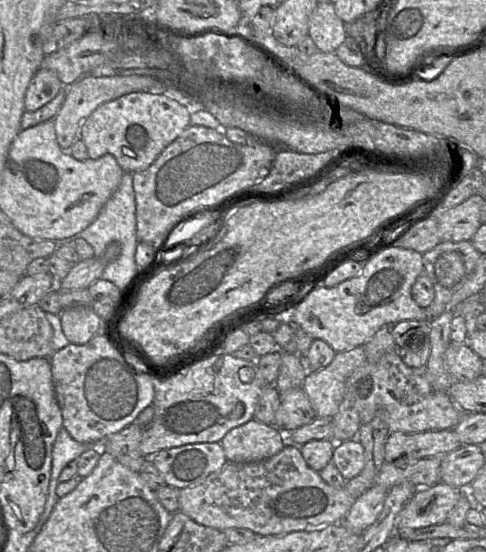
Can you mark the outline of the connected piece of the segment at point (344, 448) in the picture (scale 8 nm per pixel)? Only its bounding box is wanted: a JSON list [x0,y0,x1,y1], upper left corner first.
[332,438,364,480]

